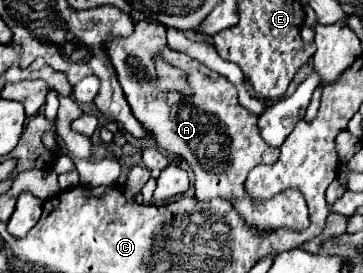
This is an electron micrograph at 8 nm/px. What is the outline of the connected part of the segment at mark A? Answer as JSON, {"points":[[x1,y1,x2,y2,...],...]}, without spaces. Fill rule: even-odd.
{"points":[[141,19,135,23,137,31,129,39,109,39,105,47,109,47,109,57,113,59,113,67,117,71,123,93,133,109,137,121,149,131,151,139,161,147,175,155,181,155,195,173,195,197,199,201,223,199,231,201,235,211,239,213,249,227,257,227,259,233,291,229,301,231,309,227,309,211,303,195,299,191,283,191,283,195,255,203,245,193,247,173,261,164,274,164,281,151,269,143,265,143,257,129,257,115,247,111,237,101,237,89,229,83,227,77,211,71,199,61,171,51,167,47,167,27,159,21],[157,57,161,57,171,67,181,69,187,75,187,83,193,93,163,93,157,89],[287,193,295,193,293,201,287,201]]}

